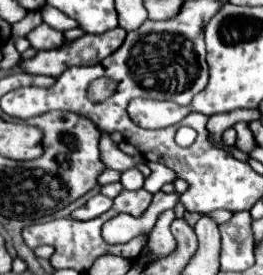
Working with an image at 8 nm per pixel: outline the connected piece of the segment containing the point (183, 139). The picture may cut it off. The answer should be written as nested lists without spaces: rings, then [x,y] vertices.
[[[181,126],[176,132],[175,141],[178,145],[186,147],[194,142],[196,136],[197,134],[192,128]]]

